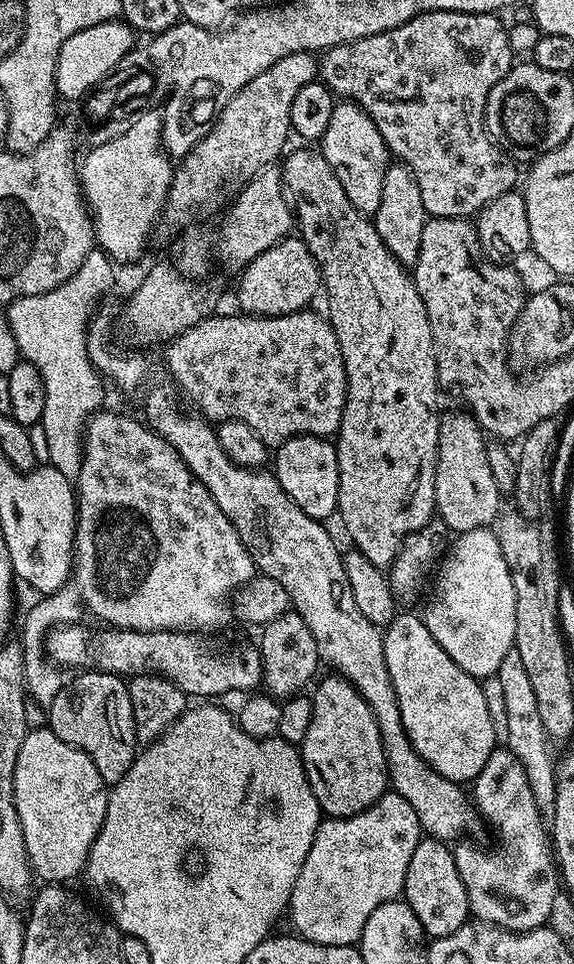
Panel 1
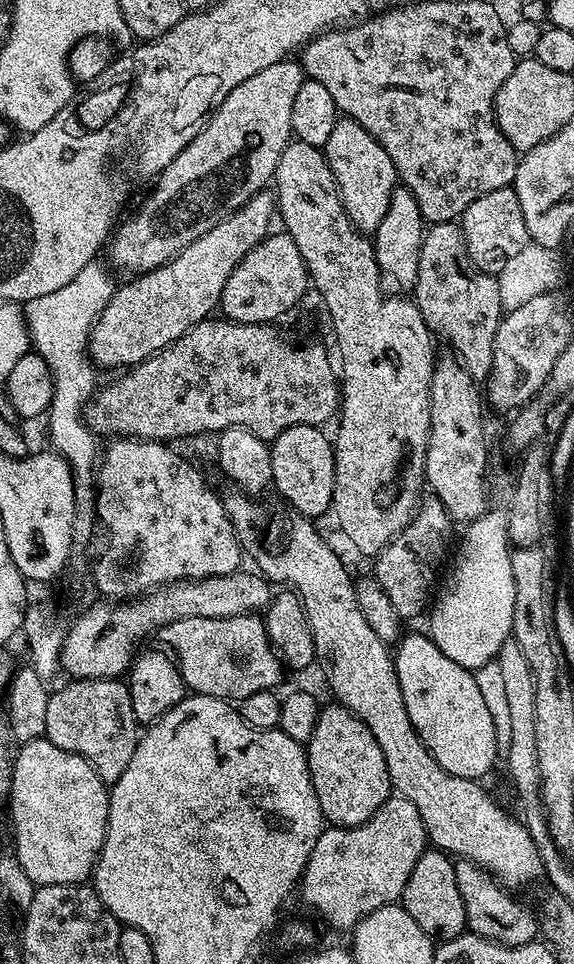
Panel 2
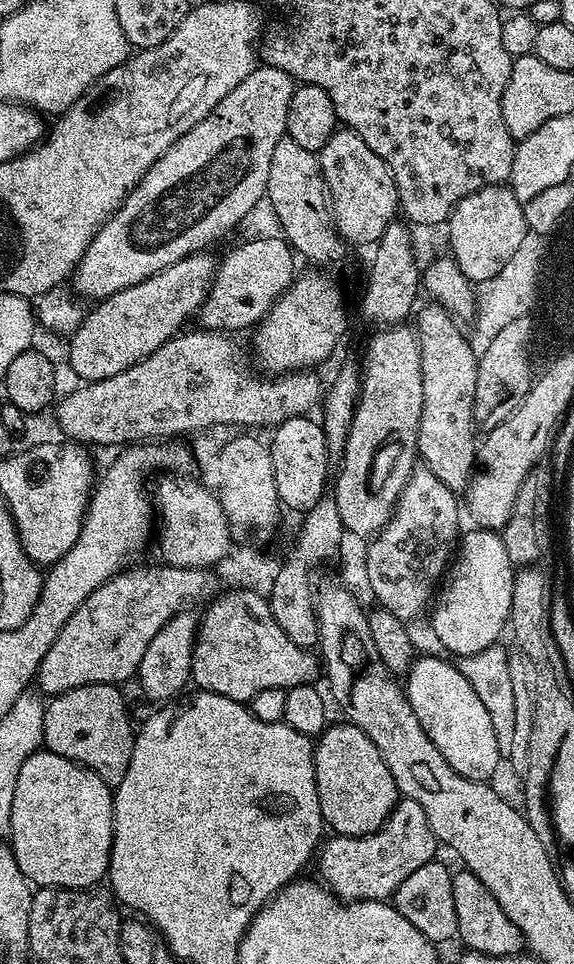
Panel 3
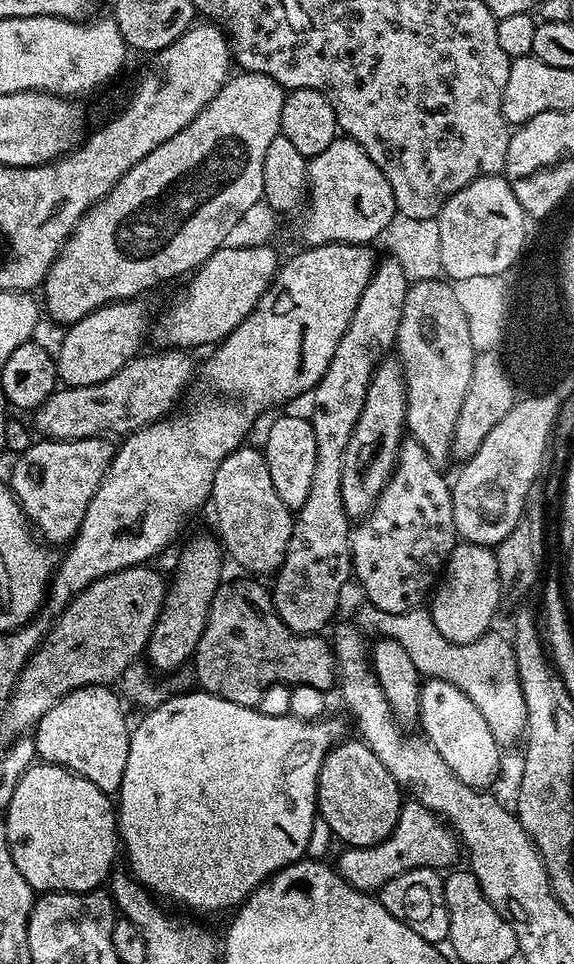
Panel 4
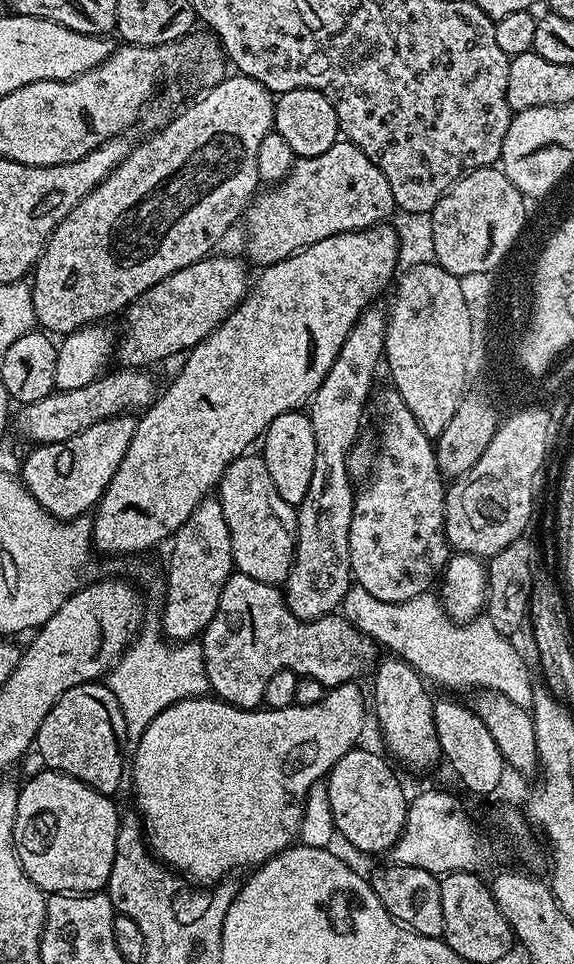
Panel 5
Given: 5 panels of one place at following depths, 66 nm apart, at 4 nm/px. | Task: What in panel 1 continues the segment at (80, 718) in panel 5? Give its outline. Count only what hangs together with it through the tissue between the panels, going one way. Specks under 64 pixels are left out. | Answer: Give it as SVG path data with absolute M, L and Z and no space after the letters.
M84 670L64 684L60 693L46 707L46 724L62 742L82 750L98 766L105 785L117 784L130 770L138 755L134 730L134 710L130 710L128 685L109 672Z

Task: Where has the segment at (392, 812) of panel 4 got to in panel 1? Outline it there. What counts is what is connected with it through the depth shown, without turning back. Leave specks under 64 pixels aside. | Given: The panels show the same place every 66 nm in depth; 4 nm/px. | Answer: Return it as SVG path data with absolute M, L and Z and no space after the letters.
M328 674L328 677L315 685L316 692L311 693L312 717L310 730L306 730L306 738L299 744L300 757L304 760L306 778L310 782L310 790L314 790L314 798L318 798L320 811L325 817L353 816L378 802L378 798L389 791L388 763L382 746L382 738L378 730L378 722L374 722L374 714L351 683L339 674Z

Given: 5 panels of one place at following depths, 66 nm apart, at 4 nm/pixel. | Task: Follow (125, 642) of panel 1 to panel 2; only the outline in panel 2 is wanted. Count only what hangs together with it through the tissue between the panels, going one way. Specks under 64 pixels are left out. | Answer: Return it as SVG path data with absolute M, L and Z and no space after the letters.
M259 615L230 618L195 616L176 620L160 629L158 639L165 644L161 644L165 649L174 653L185 689L197 696L213 696L219 700L239 702L250 694L258 694L258 690L275 689L280 680L282 661Z

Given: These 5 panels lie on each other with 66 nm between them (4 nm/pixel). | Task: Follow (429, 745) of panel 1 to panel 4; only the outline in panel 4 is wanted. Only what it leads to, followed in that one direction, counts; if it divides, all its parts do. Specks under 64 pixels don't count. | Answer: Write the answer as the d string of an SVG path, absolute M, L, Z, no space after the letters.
M431 678L423 681L420 689L420 715L418 724L421 724L423 735L442 754L442 762L466 782L466 786L474 786L481 790L491 789L496 775L500 772L501 748L490 734L480 710L458 686L445 680Z

